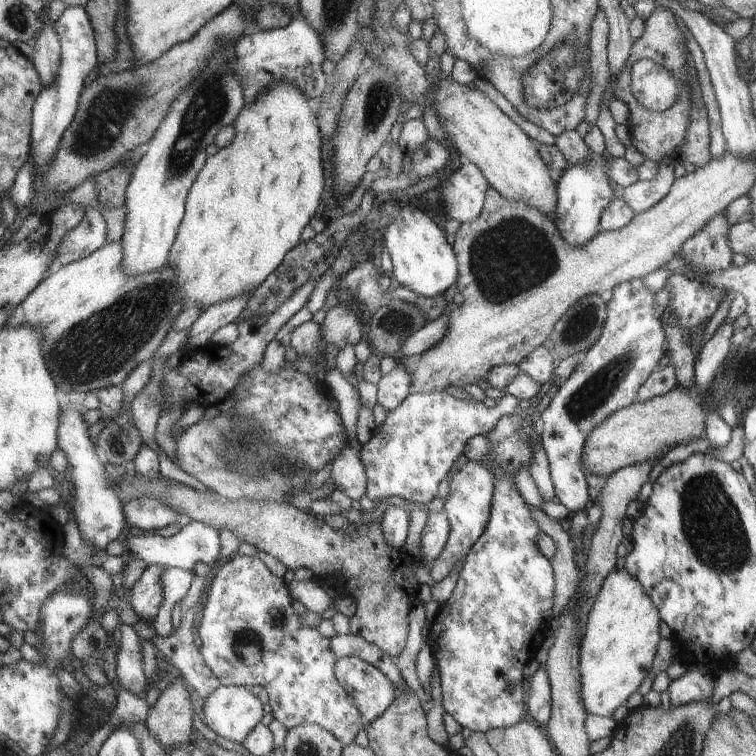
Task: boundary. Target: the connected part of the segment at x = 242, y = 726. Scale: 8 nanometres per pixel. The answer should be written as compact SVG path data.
M221 686L205 702L205 724L219 736L239 744L245 744L263 716L263 700L243 686Z

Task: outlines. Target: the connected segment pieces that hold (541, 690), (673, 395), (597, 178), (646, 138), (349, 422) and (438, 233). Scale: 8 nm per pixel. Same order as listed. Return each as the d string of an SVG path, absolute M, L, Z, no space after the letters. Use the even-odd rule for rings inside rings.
M545 666L539 668L529 680L527 716L539 726L545 726L551 718L551 684Z
M675 386L669 394L613 412L587 436L581 452L581 470L593 476L611 476L625 466L641 464L657 454L669 452L687 438L701 436L705 432L705 408L701 404L703 398L697 388L685 390L685 386Z
M589 154L579 164L567 164L565 170L561 170L557 176L557 212L553 222L565 242L579 248L599 232L599 218L613 200L611 182L615 182L619 188L627 188L637 182L635 166L627 164L623 158L609 158L605 154Z
M655 8L651 12L651 16L645 20L645 30L643 36L639 36L637 40L633 40L631 46L631 54L629 60L625 62L621 74L615 80L615 98L623 100L629 108L629 120L627 120L627 130L631 136L631 146L649 160L661 162L667 156L675 156L675 146L683 140L685 136L685 128L687 128L687 114L689 114L689 88L687 88L687 96L677 98L677 102L673 104L673 108L667 108L665 112L653 112L647 110L633 94L633 84L631 84L631 72L633 72L633 64L639 60L655 60L659 64L665 64L669 70L677 74L681 74L683 78L687 78L687 66L685 66L685 52L687 48L683 48L685 44L685 36L679 30L677 22L675 22L675 14L667 8Z
M333 368L333 370L329 370L327 384L329 384L331 394L333 394L335 400L337 400L339 414L341 414L341 418L343 418L343 424L345 424L345 428L347 428L349 438L355 438L355 422L357 422L359 408L361 408L359 390L357 390L355 382L349 384L349 382L345 380L345 376L343 376L337 368Z
M403 204L401 210L391 212L391 224L385 230L381 230L381 240L393 262L393 284L399 284L423 298L435 298L435 296L443 296L457 282L457 278L459 278L457 254L455 254L453 246L447 244L445 230L433 218L429 218L425 212L421 212L415 204Z

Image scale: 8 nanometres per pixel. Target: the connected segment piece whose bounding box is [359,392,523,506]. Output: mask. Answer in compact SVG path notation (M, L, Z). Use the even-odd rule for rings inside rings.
M445 392L409 394L401 406L387 412L383 424L375 426L371 440L361 446L361 464L367 470L365 496L369 500L387 502L397 496L413 502L427 502L437 494L439 480L449 472L453 460L465 452L465 446L475 436L487 436L501 416L511 416L523 402L515 396L503 396L493 408L471 398L453 398Z

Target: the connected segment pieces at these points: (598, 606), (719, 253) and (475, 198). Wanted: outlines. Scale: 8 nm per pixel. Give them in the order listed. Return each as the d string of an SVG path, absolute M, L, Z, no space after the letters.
M613 570L597 594L587 622L583 626L583 642L579 654L581 672L581 696L589 716L611 718L613 712L635 694L651 666L657 634L657 606L645 594L641 582L627 570Z
M723 210L681 246L681 258L687 258L699 272L727 270L733 264L733 248L727 244L727 230L731 228Z
M463 162L455 174L447 178L441 190L447 218L461 224L473 222L483 212L485 194L489 188L491 184L481 168L471 162Z

